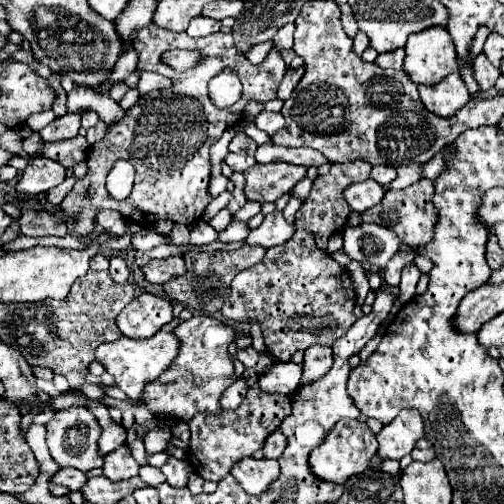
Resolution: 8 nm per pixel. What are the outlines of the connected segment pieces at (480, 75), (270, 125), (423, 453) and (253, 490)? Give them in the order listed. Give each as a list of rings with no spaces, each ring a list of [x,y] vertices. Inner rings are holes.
[[[479,54],[475,58],[473,70],[475,70],[475,80],[477,80],[477,84],[479,84],[481,90],[489,90],[489,88],[495,86],[497,76],[499,76],[499,70],[495,66],[491,66],[483,54]]]
[[[261,112],[257,118],[255,118],[255,126],[263,132],[267,132],[269,136],[273,136],[275,132],[279,132],[283,126],[285,126],[285,120],[279,112]]]
[[[421,438],[421,440],[417,442],[417,446],[415,446],[415,450],[411,452],[411,458],[413,458],[413,460],[419,460],[419,462],[429,462],[429,460],[433,460],[433,458],[435,458],[433,446],[431,446],[425,438]]]
[[[247,458],[243,462],[237,462],[231,474],[247,494],[259,496],[279,476],[279,462],[267,460],[267,458],[261,458],[261,460]]]

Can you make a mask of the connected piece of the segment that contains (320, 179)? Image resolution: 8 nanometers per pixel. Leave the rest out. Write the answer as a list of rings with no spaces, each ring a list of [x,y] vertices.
[[[351,162],[351,164],[333,164],[329,174],[325,176],[317,176],[317,180],[313,182],[313,190],[307,196],[307,200],[303,202],[303,206],[299,208],[297,216],[295,216],[295,228],[297,230],[311,230],[315,234],[315,242],[321,250],[327,248],[327,240],[331,234],[343,230],[345,222],[349,220],[351,208],[343,198],[343,190],[355,182],[363,182],[367,180],[371,174],[371,166],[369,162]]]

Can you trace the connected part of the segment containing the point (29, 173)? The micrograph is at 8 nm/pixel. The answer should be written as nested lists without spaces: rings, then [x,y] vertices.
[[[33,158],[29,160],[25,172],[19,178],[17,190],[23,194],[39,194],[59,186],[65,180],[65,168],[51,158]]]

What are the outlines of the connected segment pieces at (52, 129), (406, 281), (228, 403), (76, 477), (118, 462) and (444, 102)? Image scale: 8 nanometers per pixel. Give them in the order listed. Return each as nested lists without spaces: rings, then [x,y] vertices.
[[[81,108],[81,110],[73,112],[73,114],[65,114],[61,118],[55,118],[49,126],[45,126],[43,130],[39,130],[41,138],[47,140],[47,142],[51,142],[51,140],[61,140],[61,138],[77,136],[83,112],[87,112],[87,108]]]
[[[413,262],[403,268],[401,284],[399,284],[399,296],[397,296],[397,300],[401,304],[405,304],[405,302],[409,302],[409,300],[415,298],[415,286],[417,286],[419,276],[421,276],[421,272],[419,272],[419,268]]]
[[[237,378],[231,388],[227,388],[223,392],[223,398],[221,398],[221,408],[225,410],[235,410],[243,400],[245,400],[245,394],[247,394],[247,382],[245,378]]]
[[[61,468],[49,478],[49,482],[67,486],[69,490],[79,490],[79,486],[83,486],[87,482],[87,476],[75,468]]]
[[[121,446],[103,458],[103,474],[109,480],[127,480],[139,474],[139,464],[133,460],[131,450]]]
[[[459,72],[443,78],[439,86],[419,86],[419,96],[429,112],[443,118],[453,116],[471,98]]]

